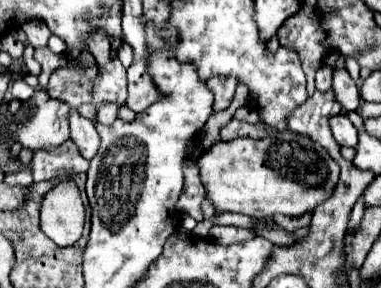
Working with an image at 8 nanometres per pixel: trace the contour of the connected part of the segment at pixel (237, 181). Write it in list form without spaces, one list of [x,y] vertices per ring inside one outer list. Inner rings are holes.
[[[282,131],[276,137],[264,137],[264,139],[236,139],[236,141],[220,141],[210,151],[204,151],[200,161],[200,177],[206,189],[208,199],[212,199],[214,207],[218,211],[230,211],[230,213],[242,213],[248,217],[272,217],[276,213],[290,215],[290,217],[302,217],[306,213],[314,213],[314,209],[324,203],[332,193],[340,177],[338,163],[328,155],[324,147],[314,143],[306,135],[296,135],[292,131]]]

